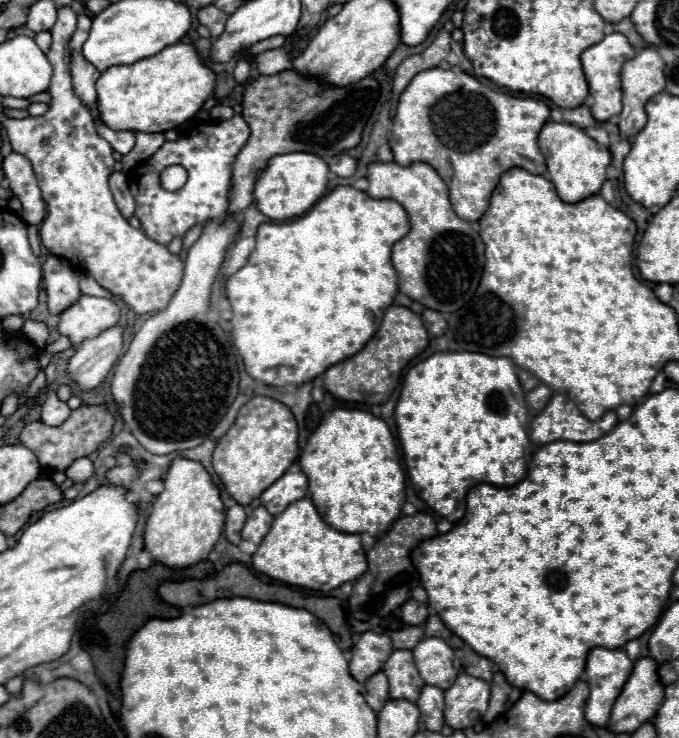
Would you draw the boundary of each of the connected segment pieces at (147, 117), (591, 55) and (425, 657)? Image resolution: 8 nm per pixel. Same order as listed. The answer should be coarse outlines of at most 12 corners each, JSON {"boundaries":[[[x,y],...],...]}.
{"boundaries":[[[177,42],[107,68],[99,118],[167,132],[199,112],[215,74]],[[609,34],[581,54],[591,114],[621,112],[619,72],[635,56],[623,34]],[[423,638],[415,666],[425,684],[447,690],[457,670],[441,638]]]}

